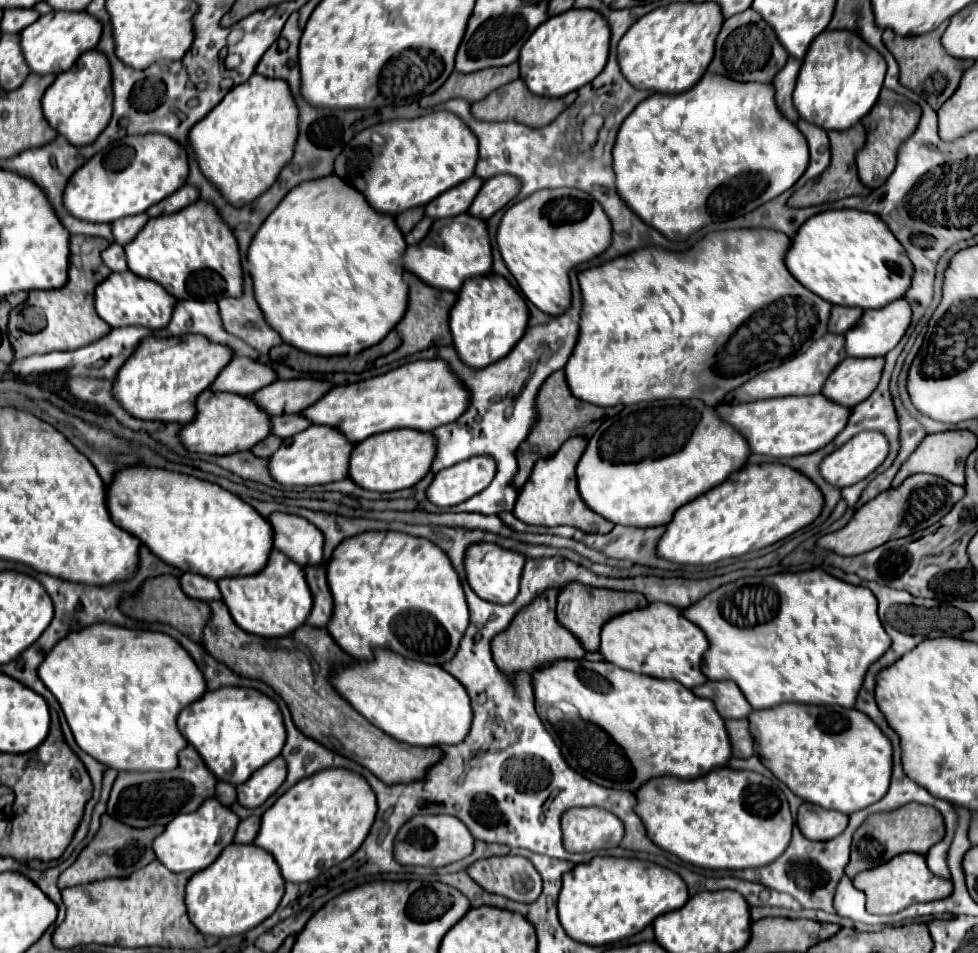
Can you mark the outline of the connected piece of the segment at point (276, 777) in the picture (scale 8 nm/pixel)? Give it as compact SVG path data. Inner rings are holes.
M280 758L272 760L268 766L256 770L244 784L240 784L238 790L238 802L244 808L258 808L262 806L284 782L286 778L286 764Z

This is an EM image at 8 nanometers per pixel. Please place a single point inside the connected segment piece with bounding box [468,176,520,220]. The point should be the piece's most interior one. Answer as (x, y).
(496, 193)

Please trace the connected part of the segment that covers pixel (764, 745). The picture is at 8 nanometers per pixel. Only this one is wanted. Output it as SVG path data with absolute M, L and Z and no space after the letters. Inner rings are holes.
M778 704L776 708L754 710L748 722L762 764L804 802L852 814L886 796L892 780L892 742L864 712L840 706Z

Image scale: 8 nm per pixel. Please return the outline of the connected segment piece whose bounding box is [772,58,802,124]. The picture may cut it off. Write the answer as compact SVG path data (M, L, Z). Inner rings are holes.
M790 58L786 62L786 66L774 76L774 82L772 82L776 88L776 106L784 114L784 118L788 118L792 124L798 122L798 112L792 104L792 88L796 84L796 76L798 76L800 66L802 66L802 60Z

